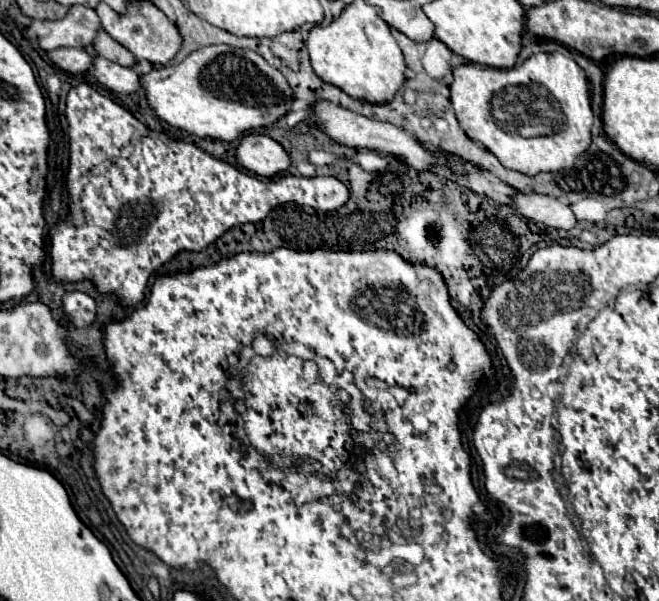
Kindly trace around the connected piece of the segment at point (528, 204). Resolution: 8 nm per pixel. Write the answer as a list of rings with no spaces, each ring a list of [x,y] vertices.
[[[517,190],[511,198],[513,198],[511,208],[529,220],[543,222],[551,228],[563,228],[563,230],[569,230],[575,226],[573,212],[559,198],[537,194],[537,192],[525,194],[521,190]]]

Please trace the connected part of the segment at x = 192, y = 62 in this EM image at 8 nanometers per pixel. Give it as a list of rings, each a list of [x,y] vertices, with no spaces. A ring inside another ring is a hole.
[[[227,44],[191,52],[181,64],[141,76],[143,92],[159,118],[189,134],[233,142],[247,130],[277,124],[293,104],[287,78],[259,52]]]

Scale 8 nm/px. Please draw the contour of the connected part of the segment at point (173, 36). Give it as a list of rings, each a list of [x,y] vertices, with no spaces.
[[[133,2],[127,10],[127,14],[117,14],[115,10],[111,10],[107,4],[99,4],[95,10],[101,18],[101,26],[105,28],[105,32],[117,40],[119,44],[123,44],[127,50],[133,52],[133,56],[137,60],[145,58],[151,64],[169,64],[173,60],[173,56],[179,52],[181,46],[181,34],[175,26],[171,26],[171,22],[167,20],[167,16],[153,4],[149,2]]]

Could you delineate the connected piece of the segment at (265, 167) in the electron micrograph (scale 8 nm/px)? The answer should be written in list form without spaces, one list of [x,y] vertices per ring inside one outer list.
[[[265,134],[245,136],[241,146],[237,148],[237,158],[247,170],[267,178],[287,172],[293,164],[287,150]]]

